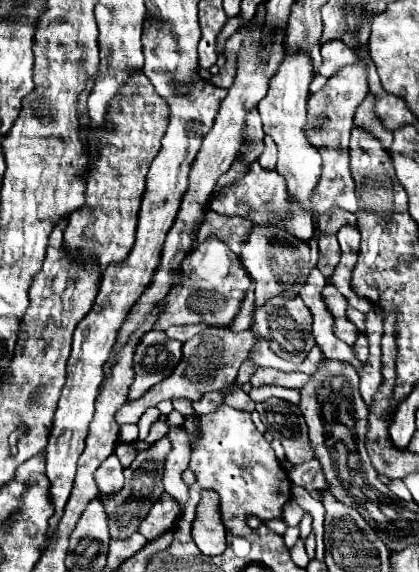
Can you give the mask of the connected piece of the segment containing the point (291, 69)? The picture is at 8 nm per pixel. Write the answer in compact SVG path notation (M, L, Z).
M302 55L284 57L278 73L270 81L268 95L262 99L262 105L258 105L258 111L260 111L262 123L264 123L264 133L270 135L274 139L274 143L278 145L276 171L286 179L290 201L300 201L302 209L308 211L316 223L318 215L316 215L310 199L312 199L314 189L318 185L322 157L320 157L320 151L306 137L306 125L308 125L306 101L310 95L308 85L312 81L312 77L314 77L314 71L310 67L308 57L302 57Z

